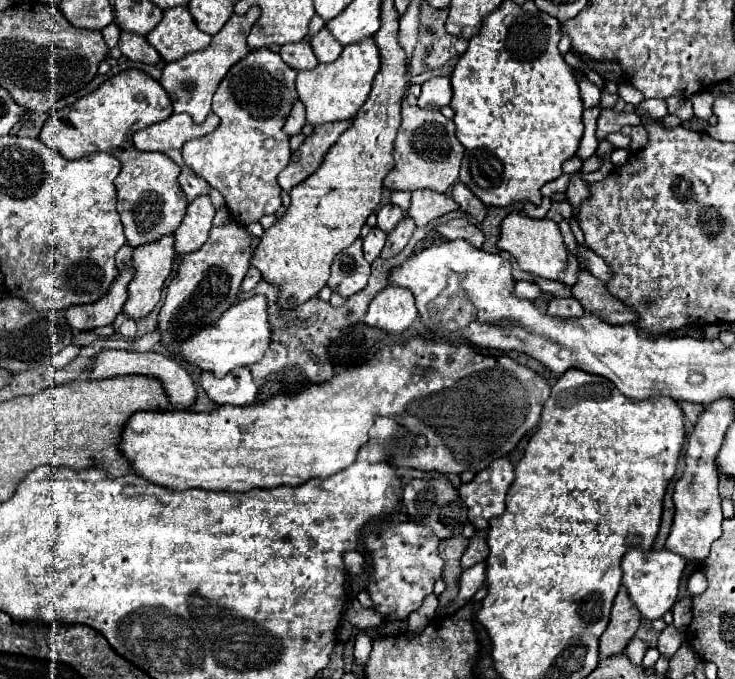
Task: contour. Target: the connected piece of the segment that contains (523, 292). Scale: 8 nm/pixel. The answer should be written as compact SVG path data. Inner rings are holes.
M527 280L515 282L515 288L513 288L513 294L517 298L527 298L527 300L535 300L539 296L539 292L541 292L541 288L535 282L527 282Z

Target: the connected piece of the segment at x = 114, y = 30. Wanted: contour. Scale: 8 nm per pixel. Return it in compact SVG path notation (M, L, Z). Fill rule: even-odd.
M111 22L111 24L109 24L109 26L105 26L101 32L103 32L103 38L105 38L107 46L109 46L109 48L115 48L115 46L117 46L117 42L119 42L119 36L121 36L119 26L117 26L115 22Z

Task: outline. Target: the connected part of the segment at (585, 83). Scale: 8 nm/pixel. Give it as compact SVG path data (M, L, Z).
M585 78L585 80L579 80L579 89L584 109L599 105L601 90L597 88L595 84L591 84L591 82Z

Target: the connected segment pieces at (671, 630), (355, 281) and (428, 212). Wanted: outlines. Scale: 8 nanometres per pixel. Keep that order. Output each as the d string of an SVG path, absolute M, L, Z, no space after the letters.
M667 626L667 628L661 632L661 636L659 636L659 644L657 644L659 652L661 652L663 656L671 658L671 656L679 650L679 646L681 646L679 630L677 630L675 626Z
M361 238L339 252L331 264L331 278L327 286L343 296L351 296L365 288L369 280L369 262L363 258Z
M415 190L411 196L411 206L407 208L407 216L413 218L419 228L423 228L427 226L427 222L457 208L457 202L453 198L447 198L445 194L433 190Z

